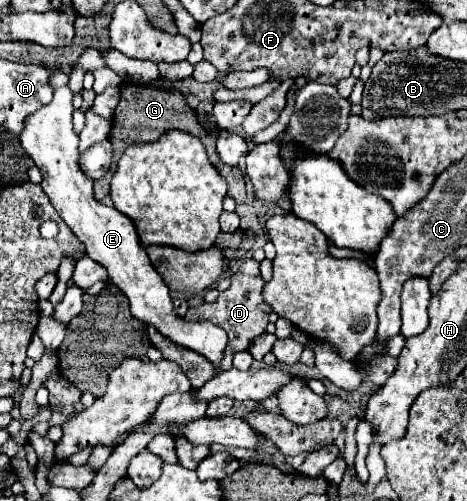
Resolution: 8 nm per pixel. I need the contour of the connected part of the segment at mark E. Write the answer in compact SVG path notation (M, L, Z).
M45 67L49 71L49 85L53 87L53 101L27 115L23 121L23 131L19 133L21 147L35 161L39 171L43 173L41 187L53 203L59 217L67 223L67 227L85 243L87 255L101 263L109 279L127 295L131 303L131 313L143 323L155 325L165 337L173 343L195 349L205 355L209 361L219 365L221 355L227 345L227 333L213 323L187 323L173 311L173 301L169 297L169 287L163 283L161 275L151 265L145 247L141 245L133 221L119 213L115 207L107 207L99 203L93 195L93 179L87 177L79 167L79 137L73 131L71 115L73 115L73 93L69 89L69 75L59 67Z

